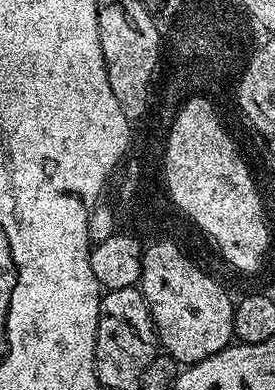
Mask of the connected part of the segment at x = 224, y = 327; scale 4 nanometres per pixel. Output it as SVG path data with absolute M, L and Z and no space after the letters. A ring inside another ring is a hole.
M163 240L148 243L149 255L145 258L145 284L147 287L147 304L153 317L153 326L157 329L157 340L160 349L171 355L178 364L192 364L207 360L207 356L215 356L225 346L234 341L233 319L229 317L229 302L225 302L225 294L217 290L214 282L209 282L207 272L197 274L193 266L185 263L170 252L171 248Z

